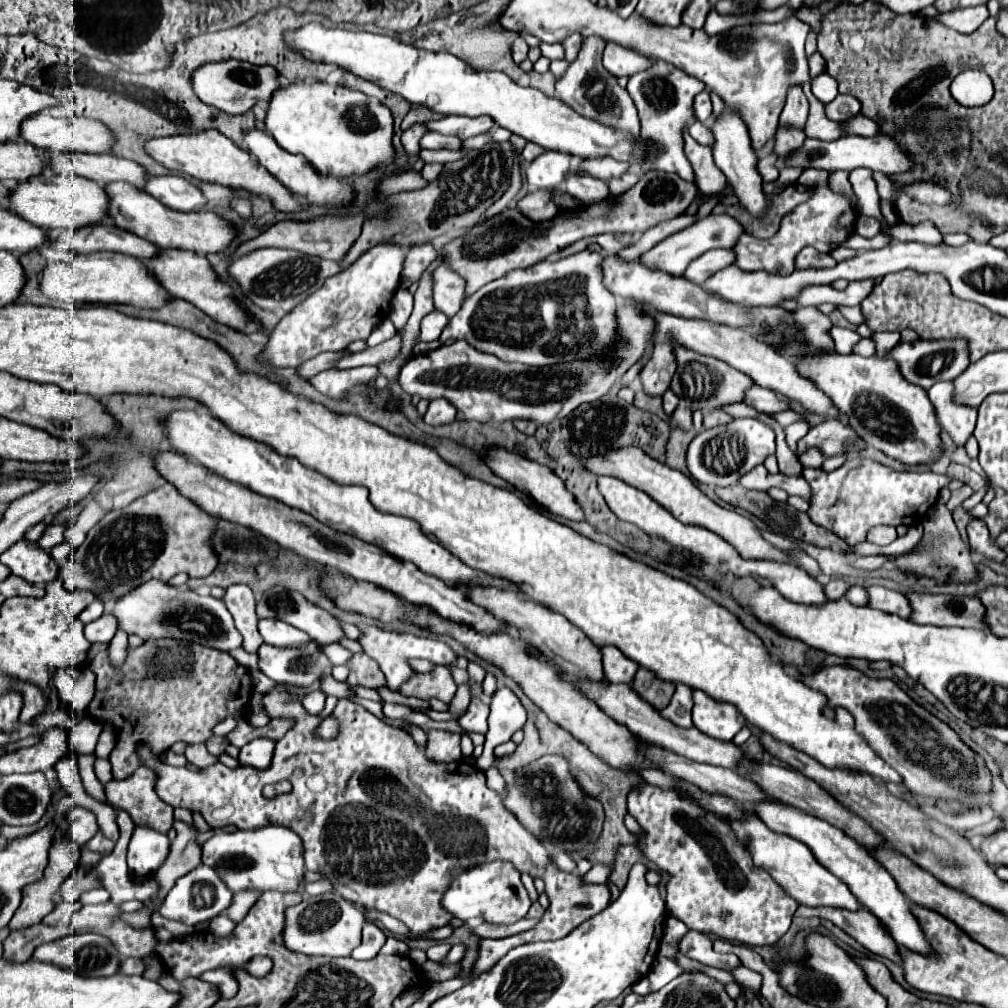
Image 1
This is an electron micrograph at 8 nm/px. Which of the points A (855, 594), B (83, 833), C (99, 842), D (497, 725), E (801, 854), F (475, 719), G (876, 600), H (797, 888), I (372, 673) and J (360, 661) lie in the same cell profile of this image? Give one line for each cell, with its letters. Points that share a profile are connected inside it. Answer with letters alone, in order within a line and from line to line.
A
B
C
D
E H
F
G
I J

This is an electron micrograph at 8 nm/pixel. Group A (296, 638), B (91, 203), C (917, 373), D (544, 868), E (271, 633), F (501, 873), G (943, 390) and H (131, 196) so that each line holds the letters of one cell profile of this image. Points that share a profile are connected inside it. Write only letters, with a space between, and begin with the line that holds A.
A E
B
C
D
F
G
H

